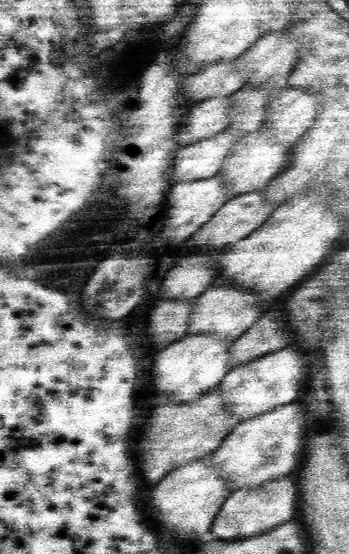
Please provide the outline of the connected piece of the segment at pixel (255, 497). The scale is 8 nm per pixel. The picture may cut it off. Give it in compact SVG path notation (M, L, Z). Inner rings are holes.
M284 478L258 488L234 490L217 513L209 534L214 534L216 538L248 538L264 534L266 530L292 520L296 516L296 504L299 502L296 488L298 486L290 478Z

